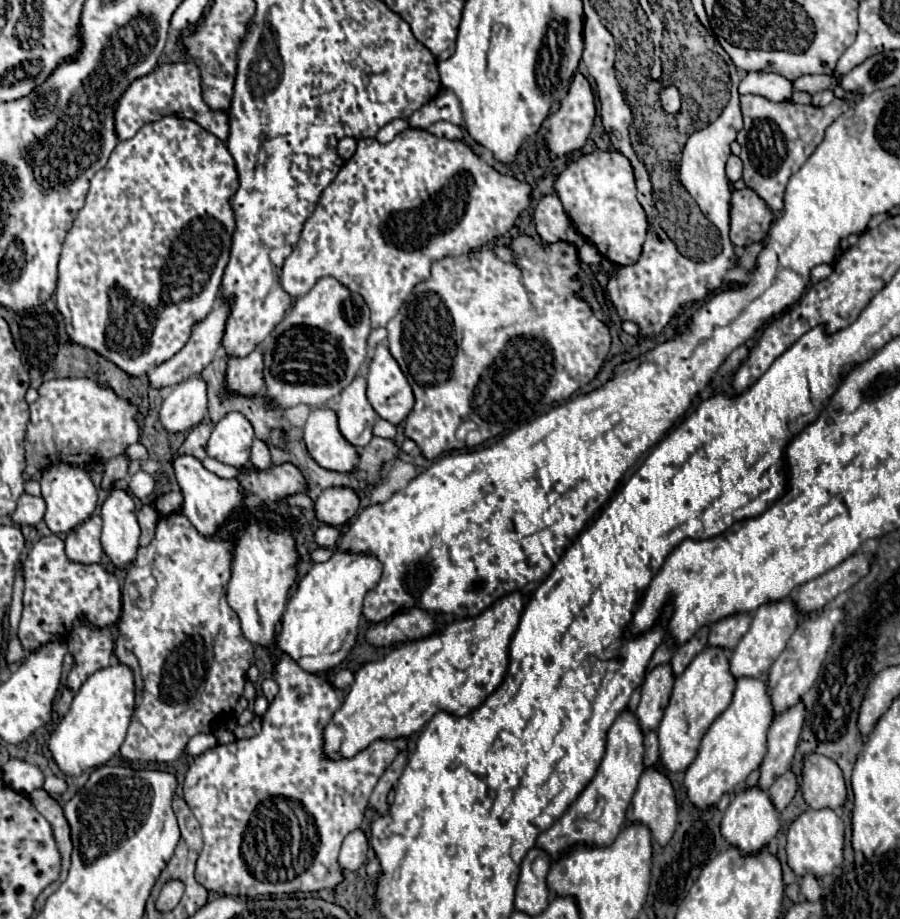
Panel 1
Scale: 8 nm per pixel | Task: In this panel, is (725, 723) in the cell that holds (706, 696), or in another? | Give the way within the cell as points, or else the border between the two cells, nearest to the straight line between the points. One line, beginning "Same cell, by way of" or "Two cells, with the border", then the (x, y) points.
Two cells, with the border (684, 772), (694, 761), (700, 742), (708, 728), (712, 725), (712, 722), (730, 705), (737, 681)

